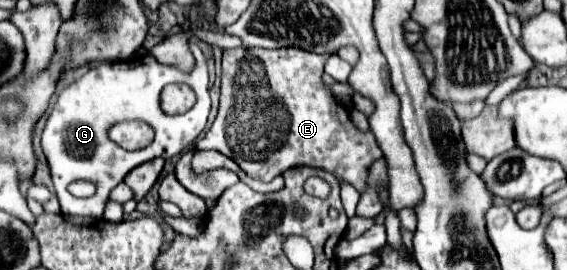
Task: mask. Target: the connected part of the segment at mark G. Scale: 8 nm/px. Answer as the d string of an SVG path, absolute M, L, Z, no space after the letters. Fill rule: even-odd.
M191 43L191 53L195 57L195 69L185 73L173 65L163 65L155 57L145 55L131 61L115 61L115 63L99 63L91 67L83 77L73 81L69 87L57 93L57 101L47 119L47 125L41 135L41 147L49 163L49 171L53 177L53 185L61 203L61 211L65 215L81 215L101 219L105 203L113 187L117 187L125 175L155 157L171 159L177 153L185 151L205 129L211 97L209 97L209 77L207 77L207 61L201 49ZM167 83L187 83L197 91L197 103L183 115L167 115L159 107L161 89ZM121 121L143 121L153 131L155 137L151 145L127 151L109 139L109 129ZM73 181L91 181L97 191L91 199L77 199L67 191L67 185Z

